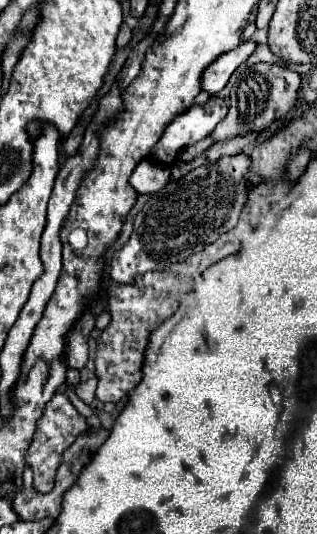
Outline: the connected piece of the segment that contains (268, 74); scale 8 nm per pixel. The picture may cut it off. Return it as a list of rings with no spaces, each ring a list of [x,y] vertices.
[[[259,62],[255,66],[241,66],[231,82],[231,96],[229,96],[229,112],[219,122],[219,126],[213,130],[211,138],[213,142],[231,140],[235,136],[245,136],[249,132],[263,132],[273,122],[285,118],[299,96],[301,76],[289,68],[277,66],[277,64],[265,64]]]

